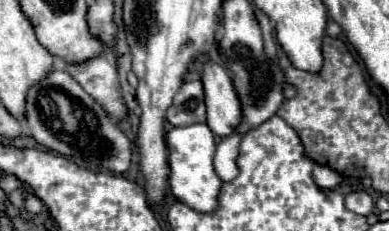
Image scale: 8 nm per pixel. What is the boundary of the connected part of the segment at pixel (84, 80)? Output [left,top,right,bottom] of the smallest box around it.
[67,57,127,119]

